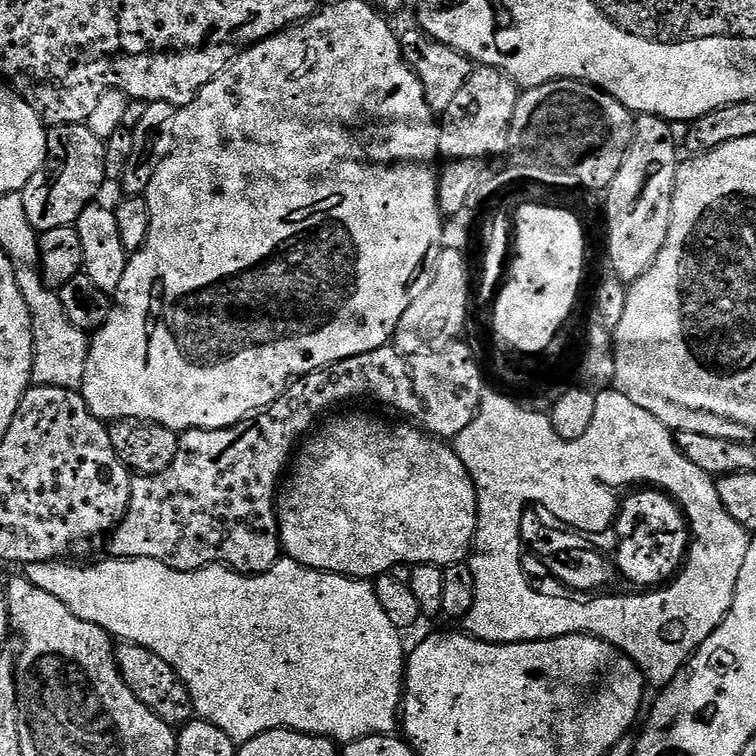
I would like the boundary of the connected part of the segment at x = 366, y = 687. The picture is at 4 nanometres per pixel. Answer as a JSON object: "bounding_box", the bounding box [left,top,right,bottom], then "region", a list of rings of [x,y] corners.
{"bounding_box":[22,558,406,746],"region":[[[107,558],[108,560],[100,560],[97,564],[88,564],[83,568],[80,564],[64,564],[63,559],[47,560],[46,562],[38,562],[37,564],[23,565],[22,575],[29,580],[34,586],[38,586],[38,590],[46,590],[46,594],[54,594],[54,598],[58,598],[58,602],[62,602],[71,612],[78,614],[78,618],[82,618],[86,622],[94,622],[98,627],[105,628],[109,636],[115,638],[120,642],[127,642],[129,644],[137,644],[146,650],[150,650],[154,654],[158,654],[158,658],[162,658],[166,662],[170,662],[170,666],[178,675],[180,675],[181,682],[188,687],[188,693],[192,699],[192,706],[195,715],[202,720],[209,720],[214,726],[218,726],[218,730],[222,730],[222,734],[234,741],[238,746],[250,742],[254,738],[258,738],[264,732],[270,730],[278,730],[279,728],[289,728],[292,732],[305,732],[311,736],[326,736],[329,740],[335,742],[337,745],[343,746],[361,740],[367,736],[378,736],[381,734],[392,734],[397,731],[398,717],[402,712],[402,697],[404,695],[404,665],[406,663],[406,647],[400,641],[402,636],[401,629],[394,626],[394,622],[390,622],[390,618],[386,618],[386,610],[382,610],[382,602],[378,602],[373,585],[368,580],[358,580],[351,576],[339,576],[337,572],[319,572],[313,568],[303,568],[296,560],[289,560],[281,558],[273,568],[266,570],[257,576],[246,576],[242,572],[236,572],[232,568],[226,568],[223,564],[211,564],[208,568],[199,568],[193,572],[179,572],[170,566],[166,566],[157,560],[147,560],[146,558],[138,558],[137,560],[118,560],[115,558]]]}

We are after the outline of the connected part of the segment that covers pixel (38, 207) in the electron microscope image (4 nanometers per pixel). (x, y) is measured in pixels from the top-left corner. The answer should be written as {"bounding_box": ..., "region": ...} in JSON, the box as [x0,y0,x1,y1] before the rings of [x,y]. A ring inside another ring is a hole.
{"bounding_box":[22,123,106,230],"region":[[[87,123],[83,124],[57,124],[48,133],[48,158],[47,171],[52,171],[52,180],[48,180],[47,171],[41,170],[30,178],[28,185],[22,193],[26,206],[26,218],[30,218],[30,226],[38,230],[53,228],[54,226],[75,225],[76,219],[86,210],[89,202],[95,201],[100,192],[100,187],[106,184],[104,177],[104,152],[105,141],[90,130]]]}

